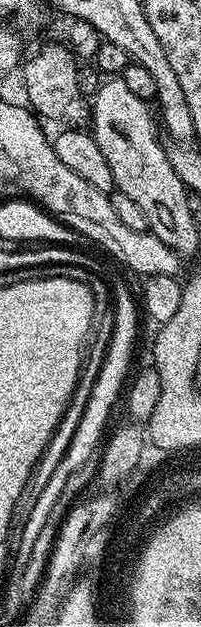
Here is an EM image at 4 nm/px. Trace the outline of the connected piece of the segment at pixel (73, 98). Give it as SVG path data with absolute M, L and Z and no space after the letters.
M64 44L44 46L33 58L28 56L23 59L24 94L28 97L26 102L41 119L61 122L59 125L64 128L80 128L89 121L90 102L82 89L82 78L78 70L76 74L76 65L77 57Z

